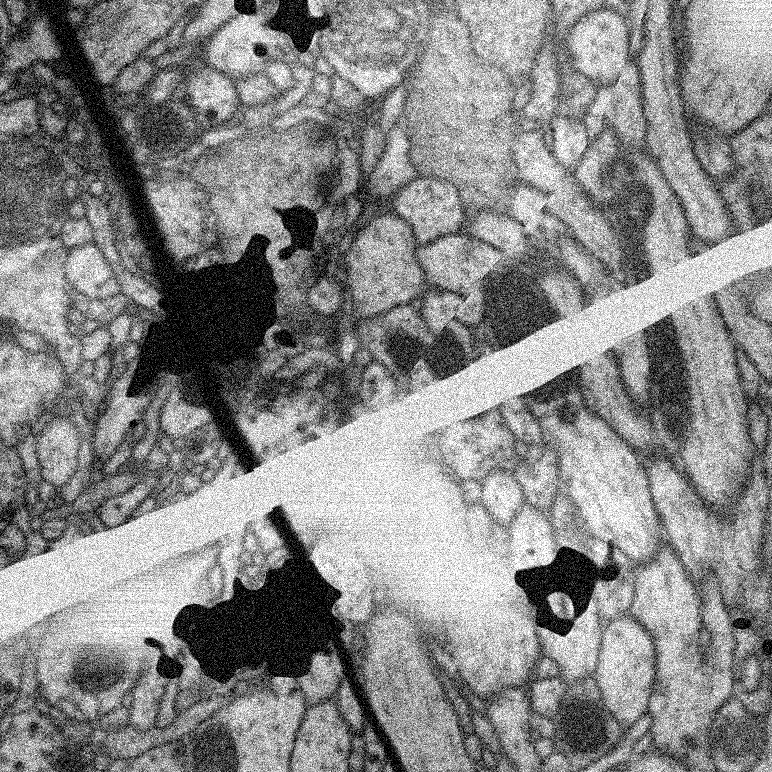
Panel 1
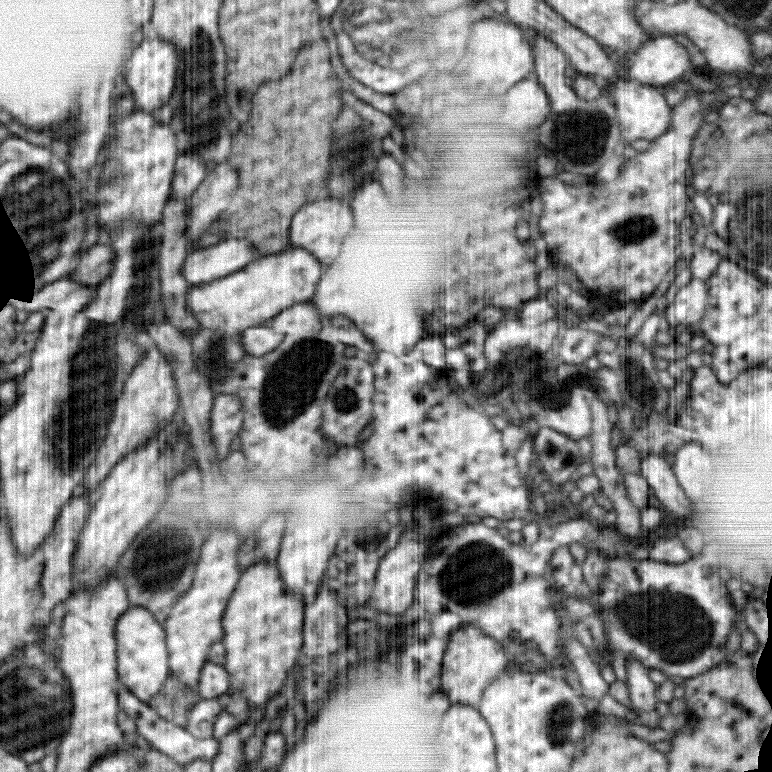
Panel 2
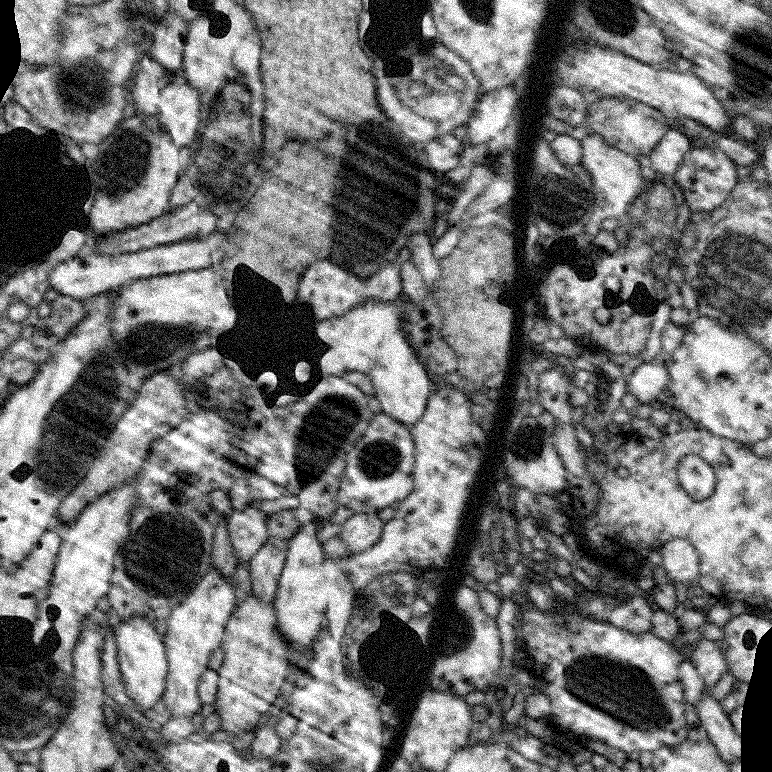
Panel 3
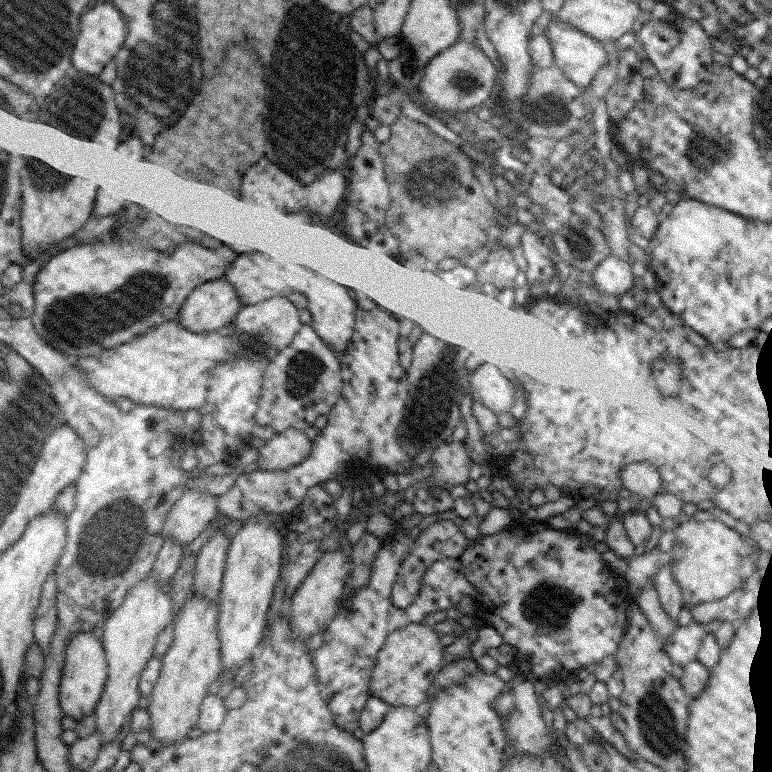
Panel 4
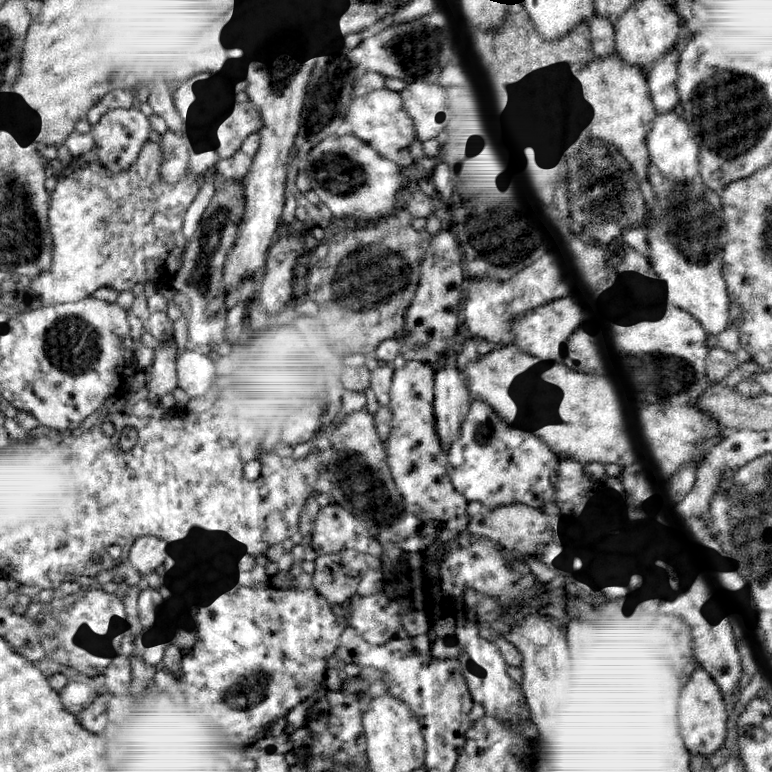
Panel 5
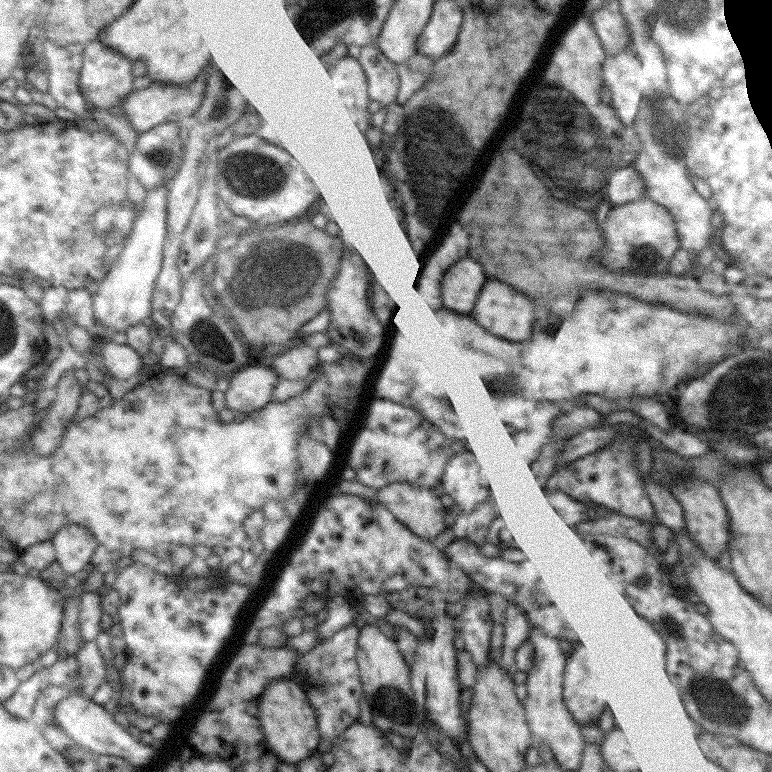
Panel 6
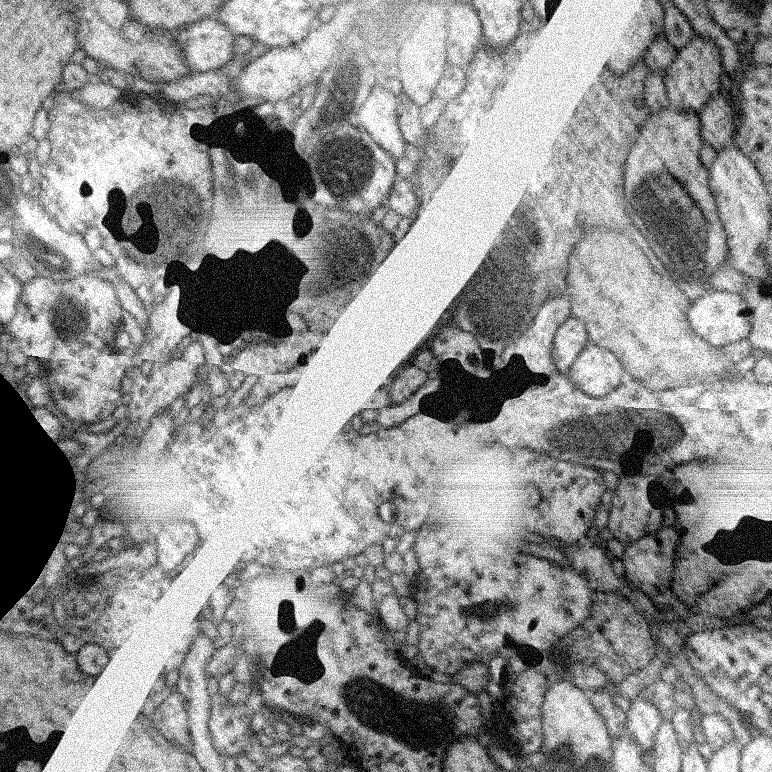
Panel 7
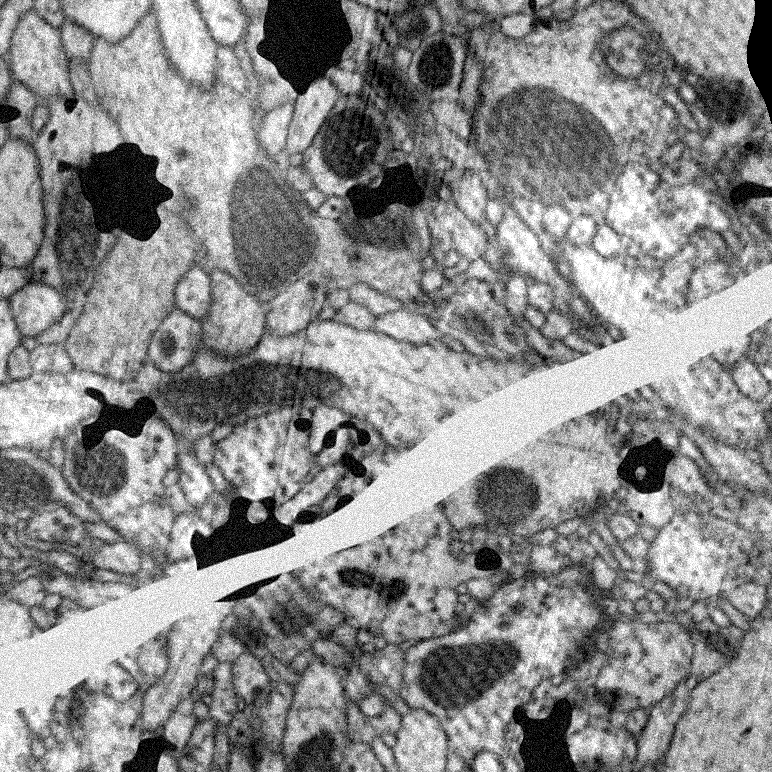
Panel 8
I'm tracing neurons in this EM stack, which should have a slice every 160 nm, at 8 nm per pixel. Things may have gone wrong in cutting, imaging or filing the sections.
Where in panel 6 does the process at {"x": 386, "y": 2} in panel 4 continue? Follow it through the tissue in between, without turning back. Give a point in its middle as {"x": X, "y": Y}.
{"x": 384, "y": 78}

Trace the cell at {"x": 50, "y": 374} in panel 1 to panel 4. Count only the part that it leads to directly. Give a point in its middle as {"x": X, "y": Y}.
{"x": 585, "y": 424}

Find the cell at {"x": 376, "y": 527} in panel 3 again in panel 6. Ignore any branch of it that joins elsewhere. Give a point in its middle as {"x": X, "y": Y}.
{"x": 421, "y": 511}

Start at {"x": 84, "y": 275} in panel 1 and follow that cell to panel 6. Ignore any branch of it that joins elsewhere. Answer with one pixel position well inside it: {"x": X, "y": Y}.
{"x": 122, "y": 361}

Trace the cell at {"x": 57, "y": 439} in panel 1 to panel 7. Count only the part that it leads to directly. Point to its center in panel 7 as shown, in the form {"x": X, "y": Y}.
{"x": 178, "y": 538}

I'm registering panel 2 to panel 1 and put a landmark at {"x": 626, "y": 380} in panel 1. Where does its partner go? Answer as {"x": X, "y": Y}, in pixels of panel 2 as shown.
{"x": 139, "y": 369}

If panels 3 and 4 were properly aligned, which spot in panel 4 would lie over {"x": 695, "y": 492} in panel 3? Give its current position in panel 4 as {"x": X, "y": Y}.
{"x": 668, "y": 390}

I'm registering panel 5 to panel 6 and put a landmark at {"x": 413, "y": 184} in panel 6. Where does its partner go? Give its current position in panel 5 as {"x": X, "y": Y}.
{"x": 478, "y": 210}

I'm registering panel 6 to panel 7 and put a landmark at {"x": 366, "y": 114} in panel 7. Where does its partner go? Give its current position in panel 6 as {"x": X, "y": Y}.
{"x": 352, "y": 95}

